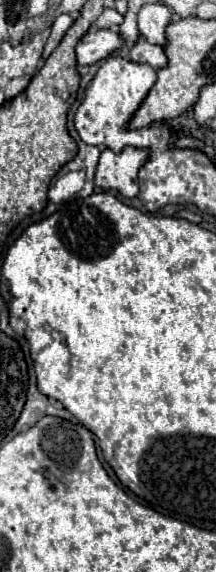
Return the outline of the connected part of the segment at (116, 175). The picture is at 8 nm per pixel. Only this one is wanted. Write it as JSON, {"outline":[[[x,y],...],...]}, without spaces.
{"outline":[[[127,146],[121,152],[103,150],[95,172],[95,184],[103,190],[117,190],[121,196],[133,198],[139,194],[137,174],[149,160],[147,148]]]}

